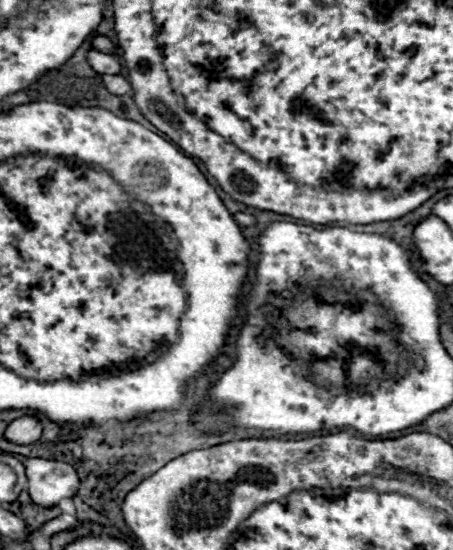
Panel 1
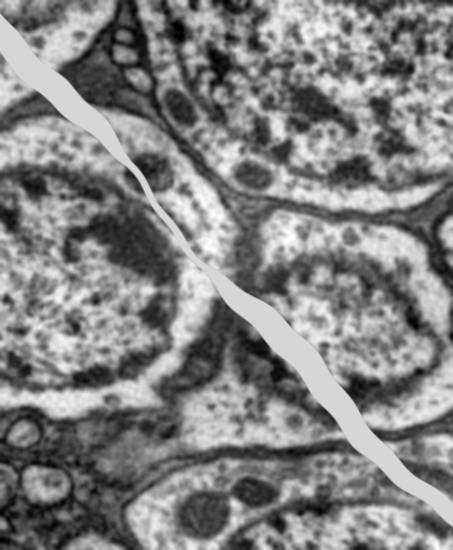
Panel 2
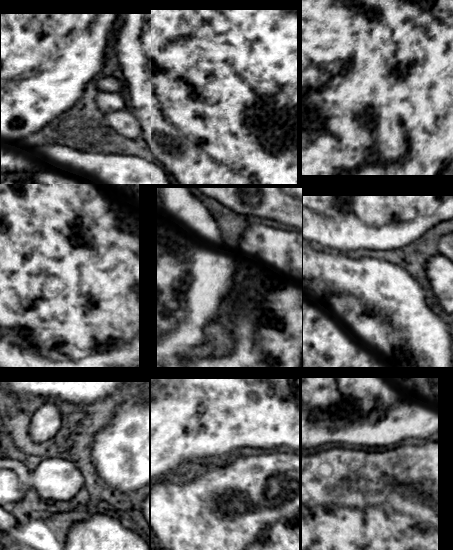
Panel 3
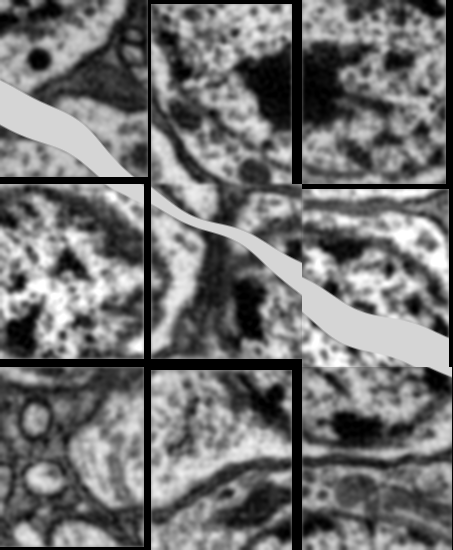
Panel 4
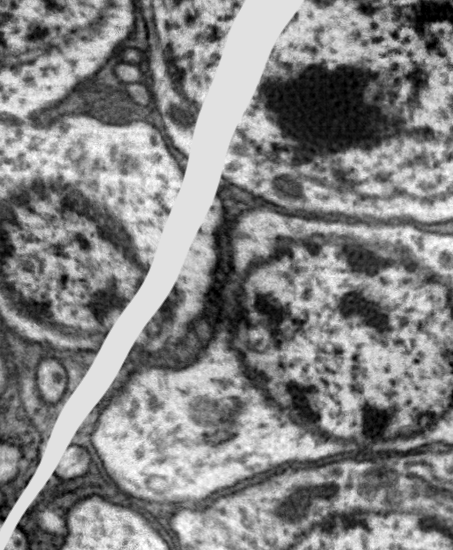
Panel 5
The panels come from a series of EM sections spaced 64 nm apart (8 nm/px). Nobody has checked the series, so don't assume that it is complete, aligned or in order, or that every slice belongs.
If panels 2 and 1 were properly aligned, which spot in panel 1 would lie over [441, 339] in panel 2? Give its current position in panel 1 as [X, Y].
[437, 343]

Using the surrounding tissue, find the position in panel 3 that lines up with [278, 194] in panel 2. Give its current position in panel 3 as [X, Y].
[265, 216]

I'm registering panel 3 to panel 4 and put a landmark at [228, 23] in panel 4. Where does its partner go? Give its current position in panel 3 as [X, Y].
[219, 56]

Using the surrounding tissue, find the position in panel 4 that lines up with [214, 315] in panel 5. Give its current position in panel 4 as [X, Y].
[195, 298]

